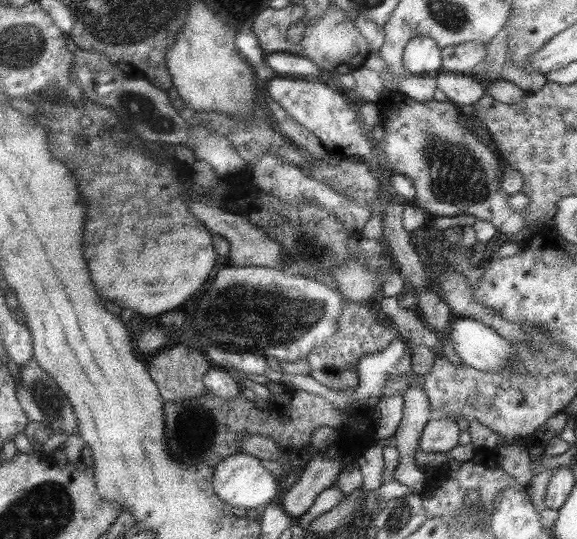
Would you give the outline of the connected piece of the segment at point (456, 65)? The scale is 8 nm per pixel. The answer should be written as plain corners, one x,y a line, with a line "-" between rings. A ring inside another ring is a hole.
463,42
458,45
446,46
441,50
441,64
445,73
471,75
485,56
486,44

